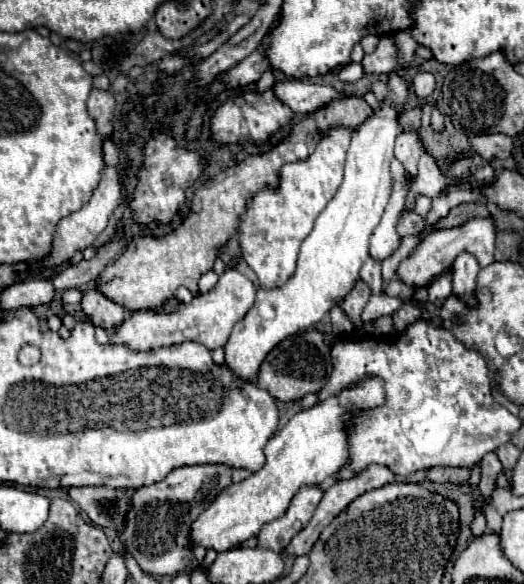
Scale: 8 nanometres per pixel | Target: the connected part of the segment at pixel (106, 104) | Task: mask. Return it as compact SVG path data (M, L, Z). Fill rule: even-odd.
M93 89L87 101L89 115L97 125L97 133L109 141L113 137L113 121L115 121L115 97L109 91Z

